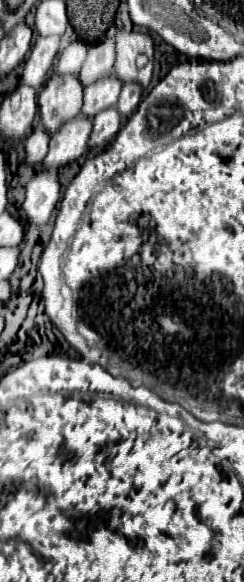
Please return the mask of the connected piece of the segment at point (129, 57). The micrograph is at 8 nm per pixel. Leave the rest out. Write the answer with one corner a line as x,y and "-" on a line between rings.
117,31
115,39
117,39
117,61
115,61
117,77
123,79
123,83
137,81
143,87
147,87
153,73
153,53
155,53
155,43
151,35
139,31

